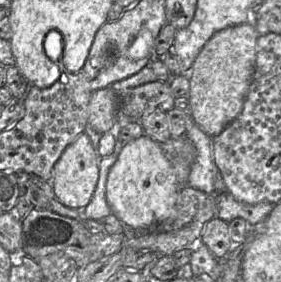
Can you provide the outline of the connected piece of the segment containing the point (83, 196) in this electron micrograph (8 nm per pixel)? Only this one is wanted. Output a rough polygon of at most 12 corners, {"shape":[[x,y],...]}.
{"shape":[[82,132],[54,165],[55,197],[85,208],[99,179],[99,158]]}

